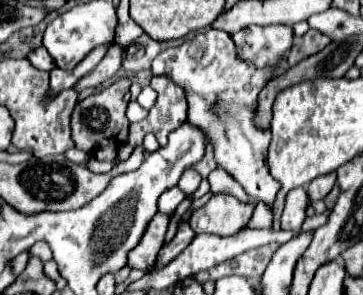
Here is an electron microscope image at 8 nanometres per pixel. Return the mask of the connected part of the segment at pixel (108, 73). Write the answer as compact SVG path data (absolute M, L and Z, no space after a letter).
M114 43L114 45L108 49L106 57L100 61L100 65L98 65L88 77L84 77L84 79L76 85L76 91L82 91L82 89L86 89L86 87L96 87L96 85L100 85L102 81L110 79L120 67L122 67L122 47Z

